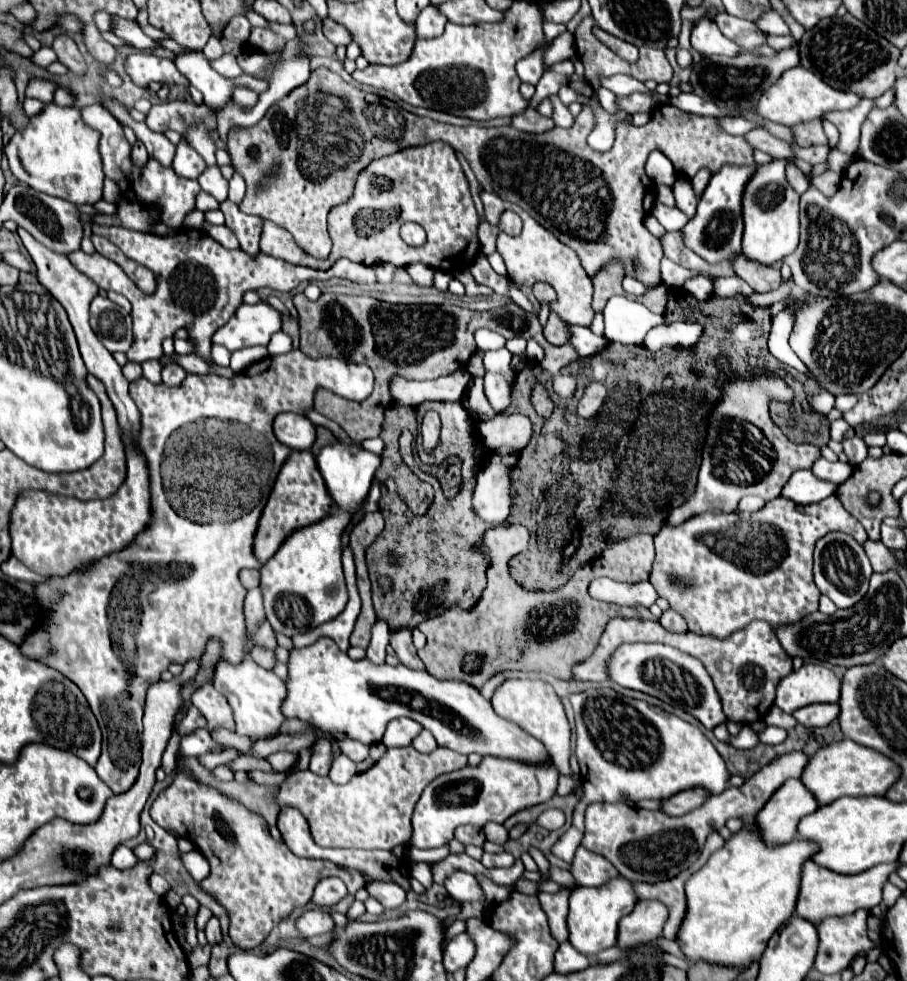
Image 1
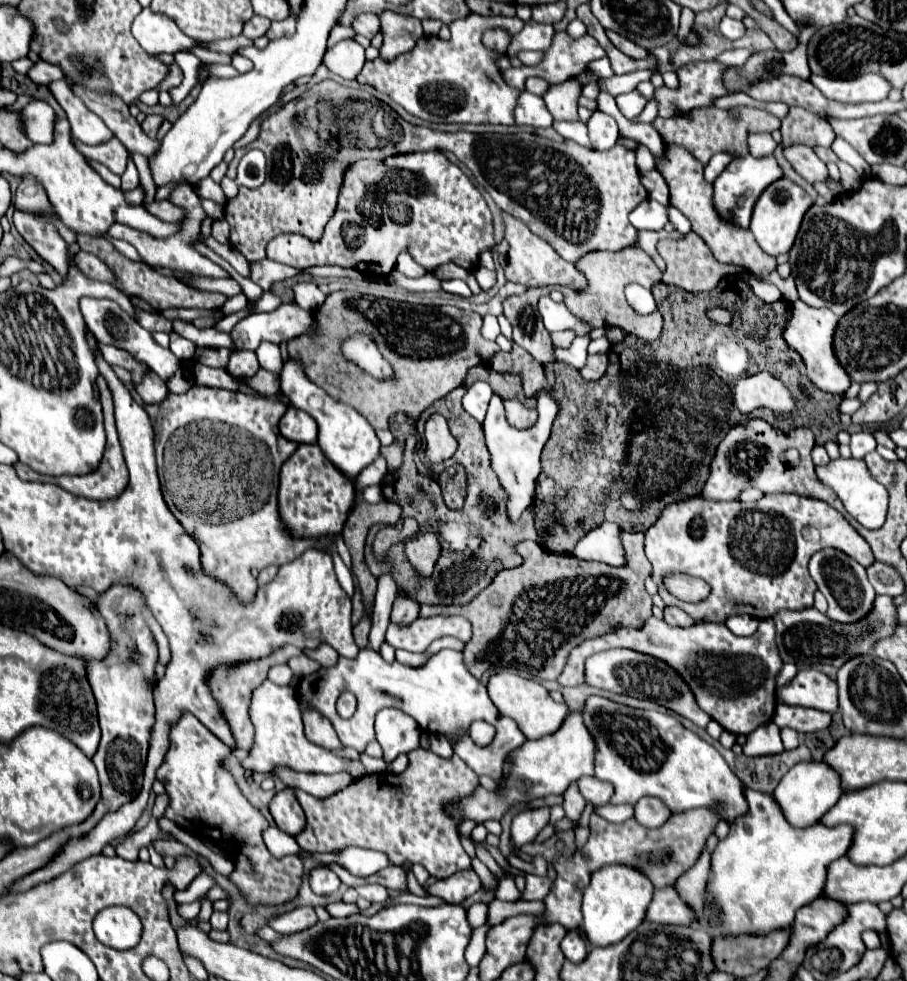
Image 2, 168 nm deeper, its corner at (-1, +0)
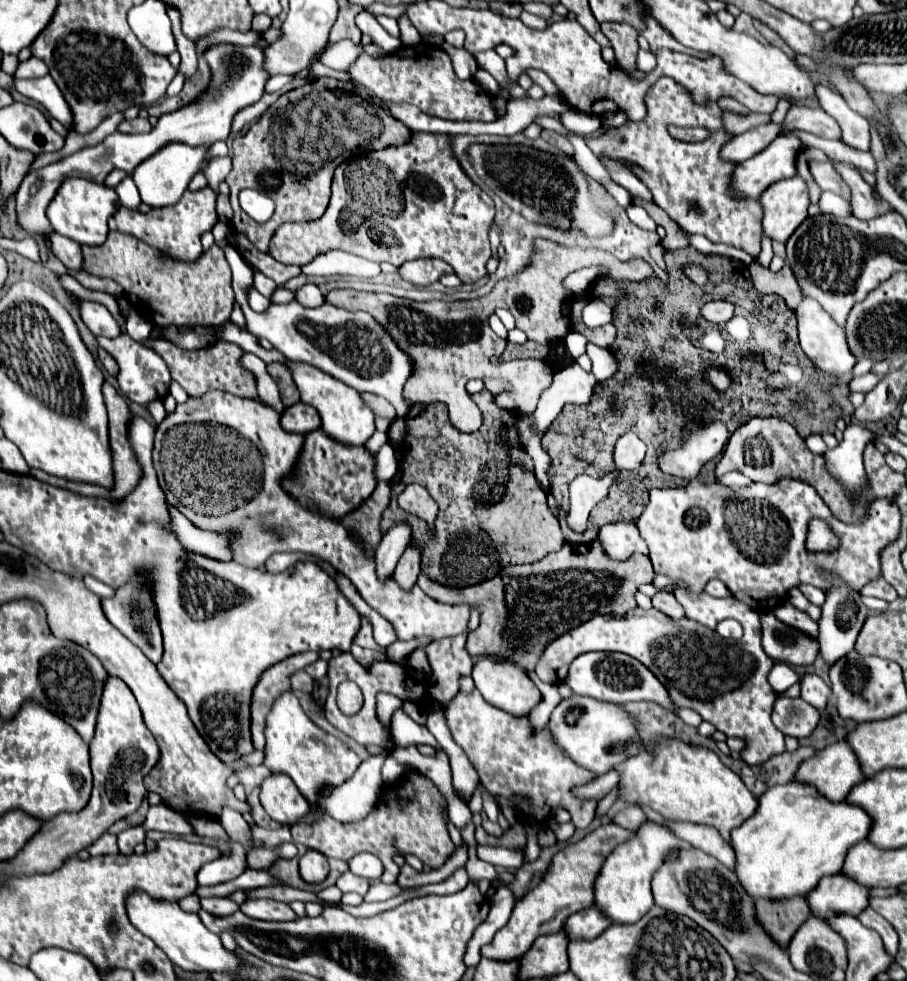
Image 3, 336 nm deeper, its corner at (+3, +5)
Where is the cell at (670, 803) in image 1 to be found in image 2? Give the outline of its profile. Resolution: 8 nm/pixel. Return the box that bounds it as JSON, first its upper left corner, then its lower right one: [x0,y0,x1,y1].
[634,797,672,829]

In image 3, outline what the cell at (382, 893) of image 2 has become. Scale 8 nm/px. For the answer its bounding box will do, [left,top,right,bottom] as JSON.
[336,872,370,896]

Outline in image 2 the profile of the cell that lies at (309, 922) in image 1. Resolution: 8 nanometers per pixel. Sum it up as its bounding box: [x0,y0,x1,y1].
[268,907,318,935]

